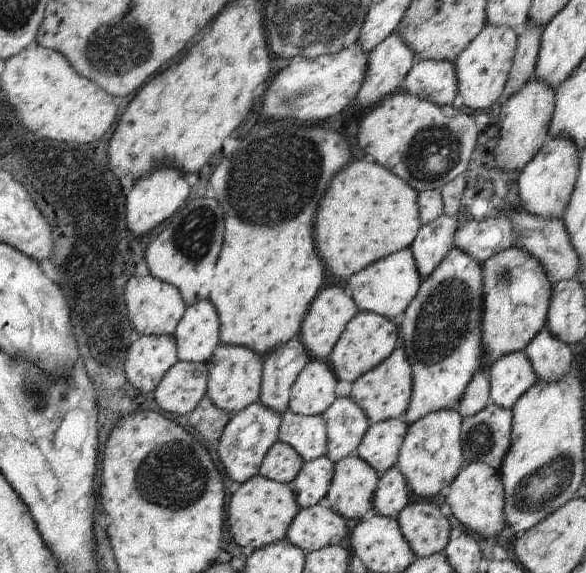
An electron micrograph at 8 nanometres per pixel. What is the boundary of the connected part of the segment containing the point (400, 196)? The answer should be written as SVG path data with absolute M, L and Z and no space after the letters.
M370 158L347 163L333 175L314 215L314 244L323 264L343 280L370 263L409 248L419 228L418 191Z

